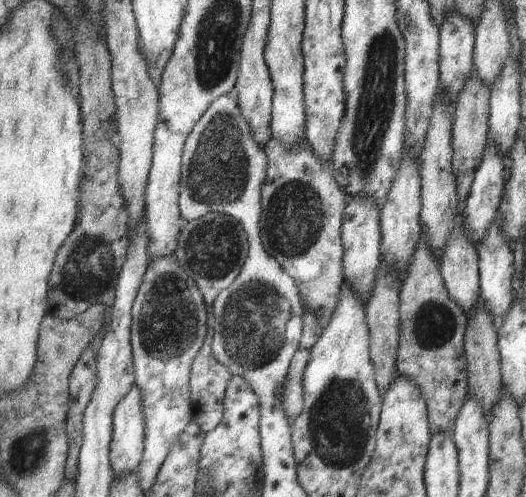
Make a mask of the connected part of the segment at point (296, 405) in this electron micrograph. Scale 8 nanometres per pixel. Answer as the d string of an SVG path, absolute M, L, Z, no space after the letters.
M298 349L286 375L287 381L283 389L282 402L292 427L297 417L303 413L305 406L303 377L310 351L310 349Z

